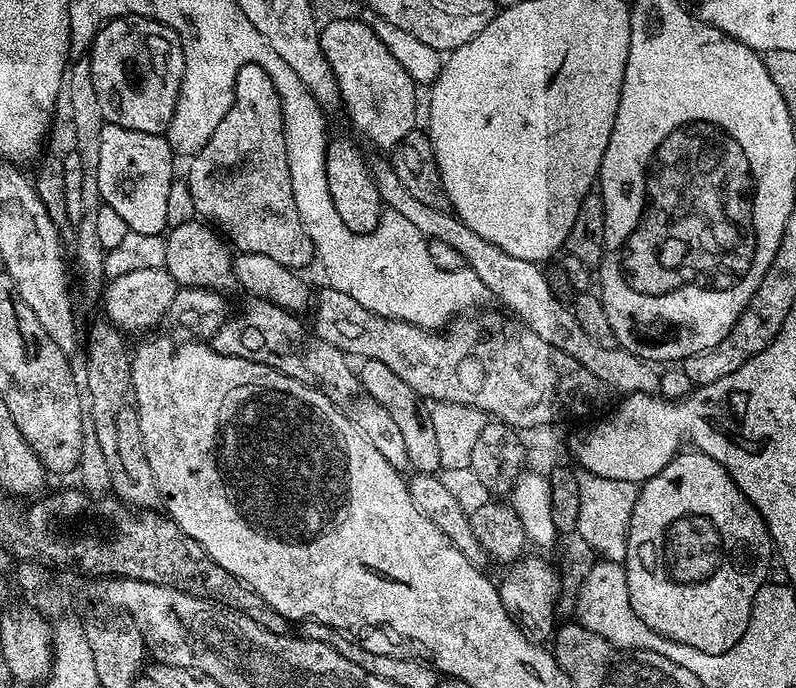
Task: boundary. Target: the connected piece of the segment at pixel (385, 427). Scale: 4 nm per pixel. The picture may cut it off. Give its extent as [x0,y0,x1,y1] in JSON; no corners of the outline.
[210,298,409,470]

